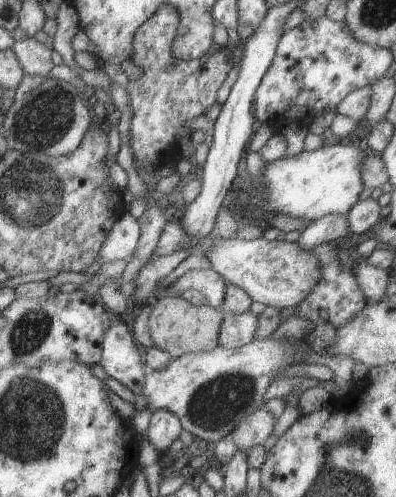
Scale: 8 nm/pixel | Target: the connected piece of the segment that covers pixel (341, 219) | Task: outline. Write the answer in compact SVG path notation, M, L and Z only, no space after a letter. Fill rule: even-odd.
M326 214L317 220L311 221L297 236L297 246L303 250L311 251L323 242L340 244L350 237L346 215L335 216Z

